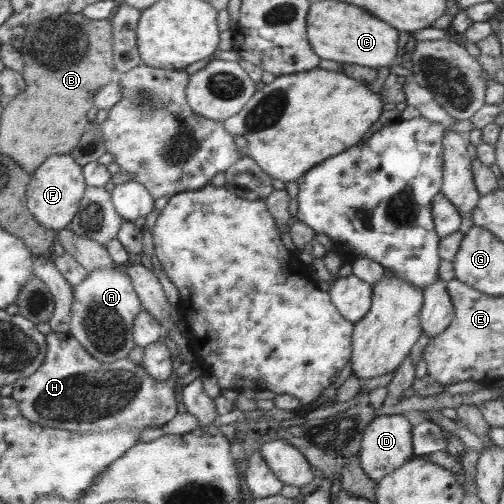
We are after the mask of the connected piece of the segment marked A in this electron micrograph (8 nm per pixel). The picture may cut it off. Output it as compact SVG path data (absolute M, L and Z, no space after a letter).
M123 267L89 271L89 275L80 284L73 286L73 293L70 336L100 362L112 363L126 358L135 347L133 325L143 308Z

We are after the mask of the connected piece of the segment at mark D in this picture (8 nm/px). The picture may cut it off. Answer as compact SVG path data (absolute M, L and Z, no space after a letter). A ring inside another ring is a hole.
M402 413L378 416L366 426L359 452L359 465L368 477L378 482L414 457L412 429L412 425Z

